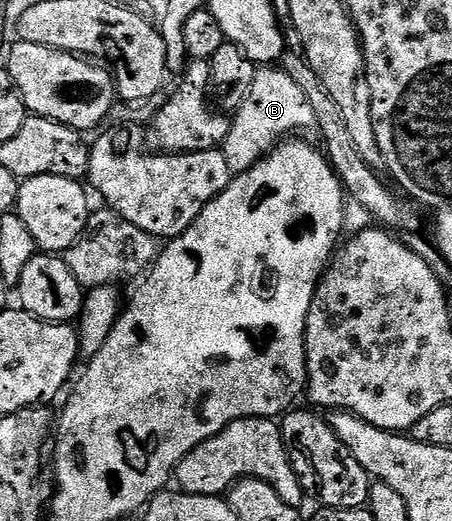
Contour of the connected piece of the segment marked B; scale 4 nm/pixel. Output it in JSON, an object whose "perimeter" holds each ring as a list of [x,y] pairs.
{"perimeter":[[[279,65],[260,66],[245,94],[247,100],[244,101],[239,116],[234,116],[229,137],[221,148],[233,173],[253,169],[288,137],[316,126],[313,108],[306,93]]]}

